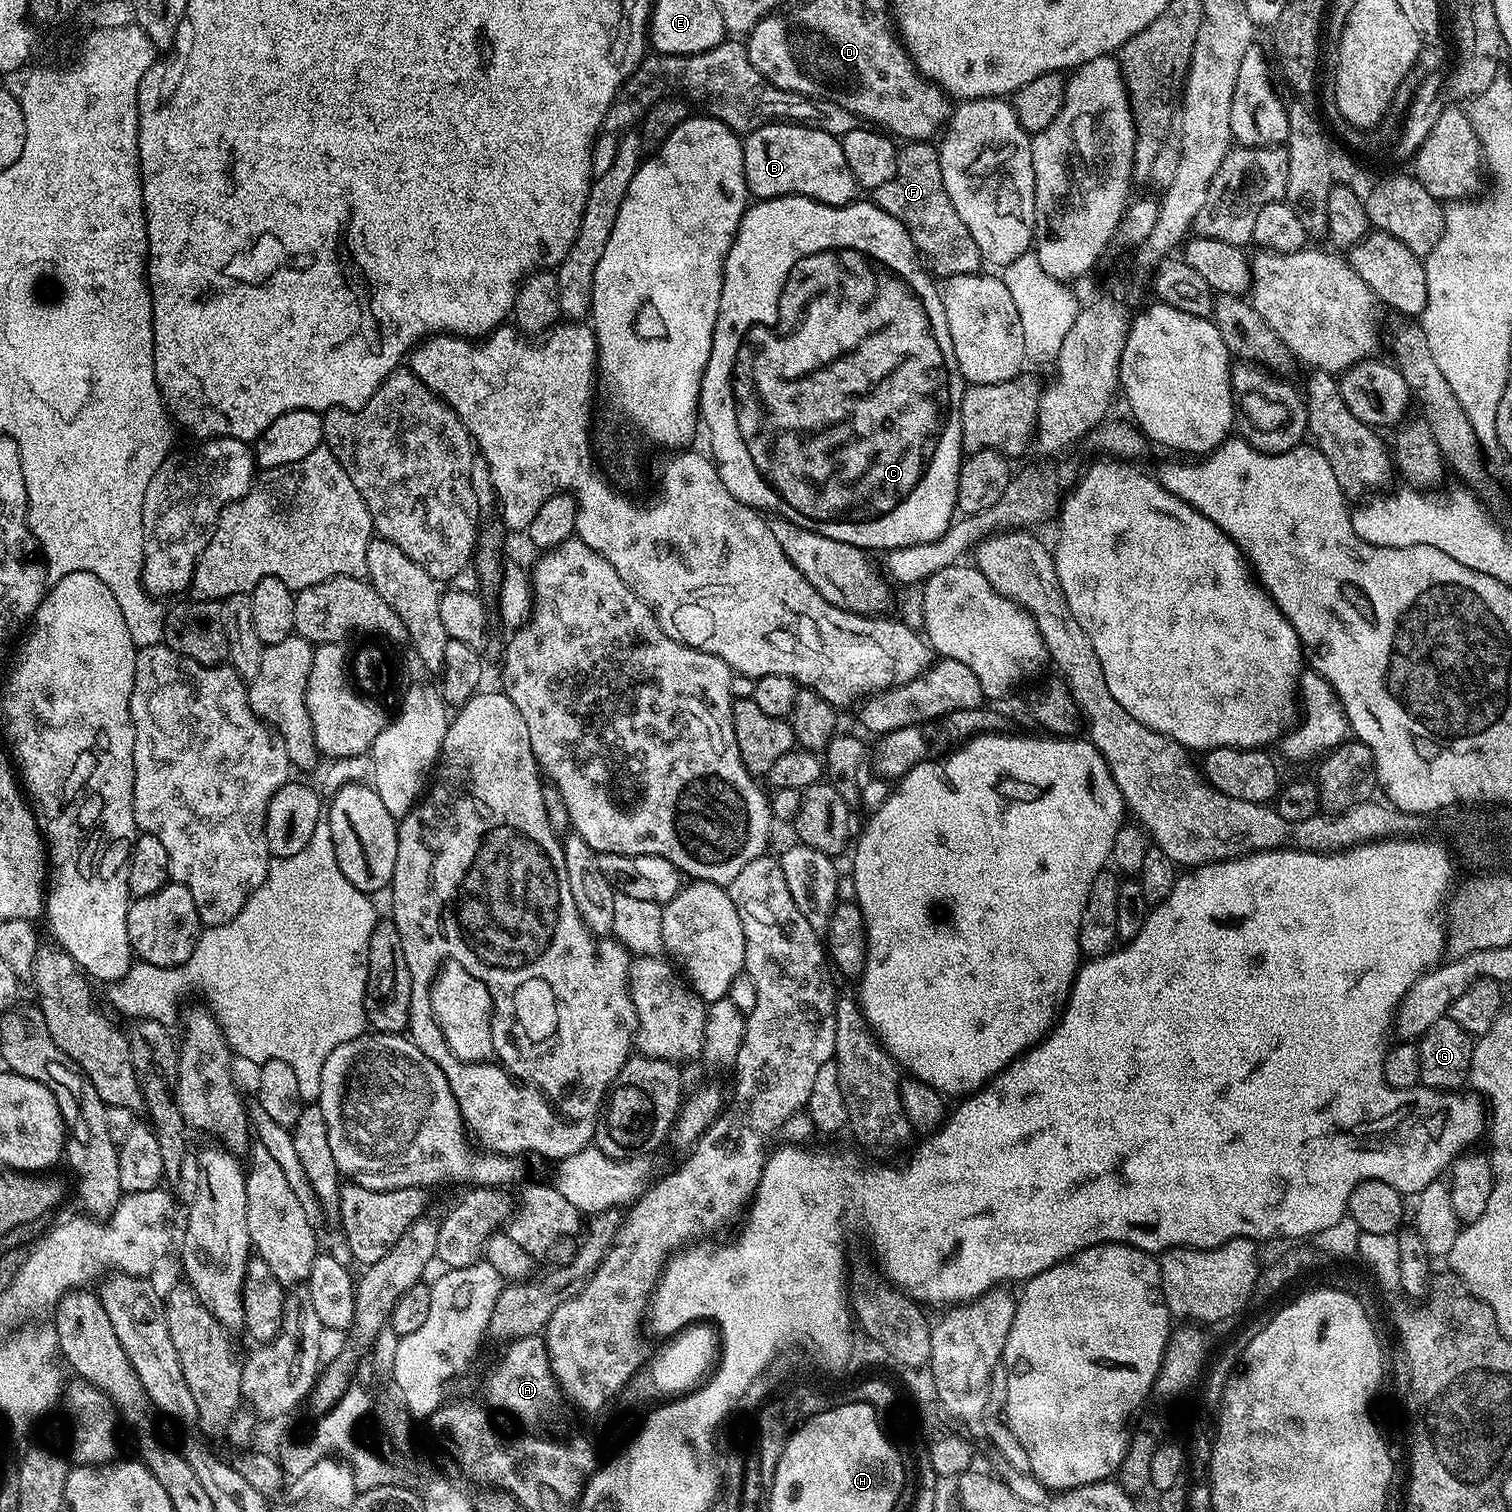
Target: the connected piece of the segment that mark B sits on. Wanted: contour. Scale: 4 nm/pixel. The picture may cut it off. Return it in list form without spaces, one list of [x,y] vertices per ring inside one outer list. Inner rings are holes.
[[[764,122],[753,127],[752,131],[743,137],[742,143],[744,177],[748,183],[749,193],[756,200],[772,200],[775,196],[805,196],[816,200],[819,204],[840,208],[857,199],[858,185],[854,174],[850,174],[850,166],[846,166],[846,154],[842,150],[840,140],[826,134],[820,128],[795,122]]]

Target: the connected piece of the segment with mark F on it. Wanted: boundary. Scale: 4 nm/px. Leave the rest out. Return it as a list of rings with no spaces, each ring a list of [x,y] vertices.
[[[905,143],[896,157],[894,178],[871,189],[870,200],[906,226],[916,244],[917,253],[926,261],[933,277],[947,278],[981,271],[982,257],[978,242],[970,238],[966,222],[958,218],[958,210],[954,210],[954,202],[950,202],[946,194],[946,186],[942,182],[940,149],[935,143]]]

